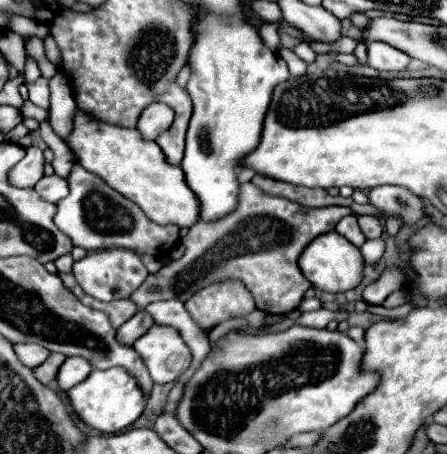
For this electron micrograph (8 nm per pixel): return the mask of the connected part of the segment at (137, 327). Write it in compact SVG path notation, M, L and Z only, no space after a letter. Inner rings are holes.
M137 311L129 321L125 321L125 325L117 329L117 341L121 345L133 345L143 333L147 333L151 325L153 325L151 315L147 311Z

